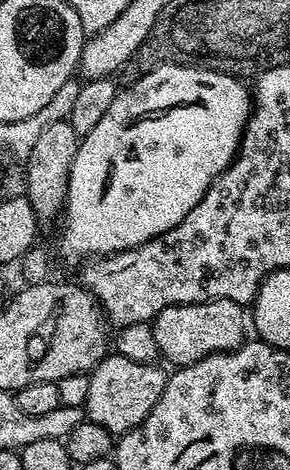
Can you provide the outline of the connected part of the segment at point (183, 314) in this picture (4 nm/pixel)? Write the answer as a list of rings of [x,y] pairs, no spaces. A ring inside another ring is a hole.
[[[206,300],[200,304],[177,304],[165,306],[150,321],[153,338],[157,340],[159,356],[167,359],[171,366],[182,366],[197,362],[215,352],[231,352],[244,343],[244,305],[232,300]]]

